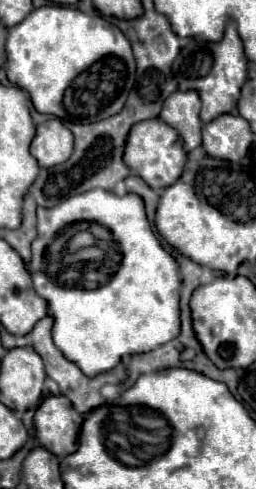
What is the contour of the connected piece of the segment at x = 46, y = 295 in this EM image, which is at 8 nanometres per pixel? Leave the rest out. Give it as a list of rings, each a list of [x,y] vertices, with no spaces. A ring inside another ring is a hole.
[[[91,189],[81,195],[73,195],[65,199],[63,203],[51,207],[51,209],[37,209],[37,239],[31,245],[33,259],[29,263],[29,273],[33,279],[35,291],[47,301],[49,305],[49,315],[55,319],[53,325],[53,341],[55,345],[63,351],[67,359],[71,359],[87,377],[95,377],[97,373],[113,369],[123,355],[133,355],[133,353],[145,353],[153,351],[155,347],[175,339],[179,335],[179,287],[181,287],[181,277],[177,273],[177,263],[175,259],[161,247],[157,237],[153,235],[149,221],[145,217],[145,207],[139,195],[123,195],[117,197],[111,191],[105,189]],[[67,223],[99,223],[115,235],[117,251],[119,251],[119,261],[93,261],[93,269],[89,269],[89,277],[83,277],[85,269],[75,269],[73,265],[63,263],[63,255],[55,253],[55,259],[51,257],[49,243],[55,239]]]

